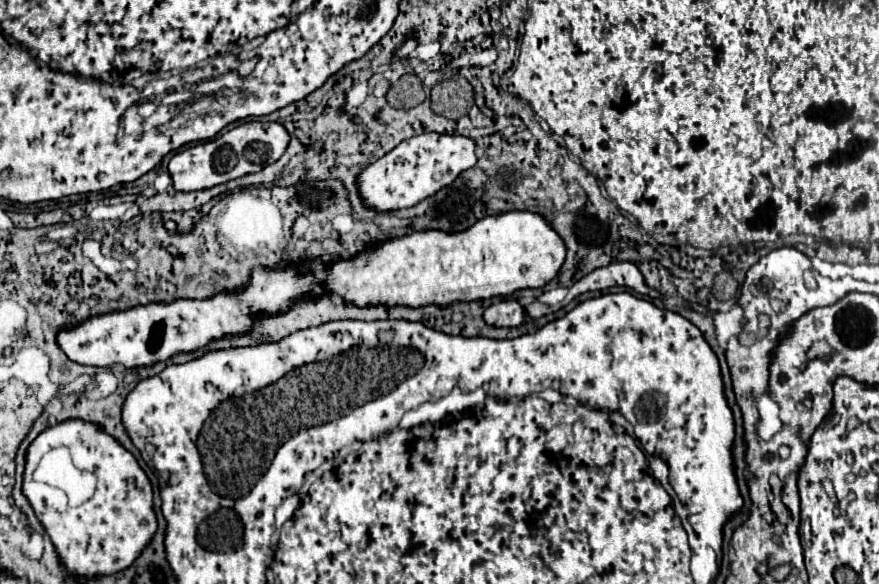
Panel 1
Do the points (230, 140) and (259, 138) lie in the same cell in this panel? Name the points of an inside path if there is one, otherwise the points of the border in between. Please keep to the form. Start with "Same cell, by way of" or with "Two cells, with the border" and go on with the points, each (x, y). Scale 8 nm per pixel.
Same cell, by way of (257, 136)

